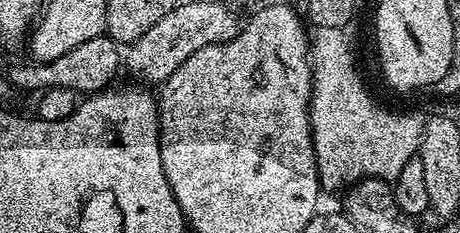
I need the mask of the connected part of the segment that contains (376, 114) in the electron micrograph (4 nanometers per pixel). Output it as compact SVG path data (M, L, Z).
M337 27L310 30L311 138L319 184L324 190L346 190L366 177L394 179L419 151L424 118L411 113L390 113L371 98L355 66L355 53L346 32Z

